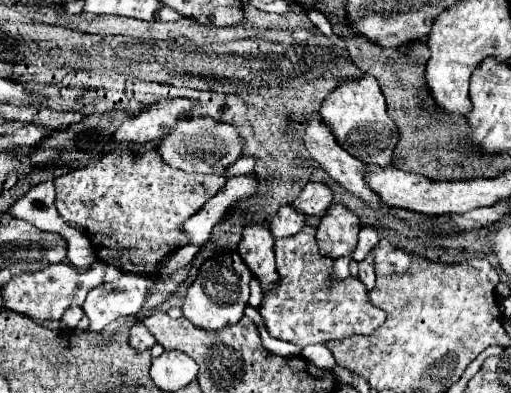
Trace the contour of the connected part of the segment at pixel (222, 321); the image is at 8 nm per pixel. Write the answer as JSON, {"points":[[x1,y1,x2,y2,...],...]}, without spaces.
{"points":[[227,252,207,258,199,268,197,278,187,288,183,300,183,316,205,330,219,330,227,324,239,322,239,318,243,316,243,308,249,300,249,280,251,272,241,260,239,252]]}

